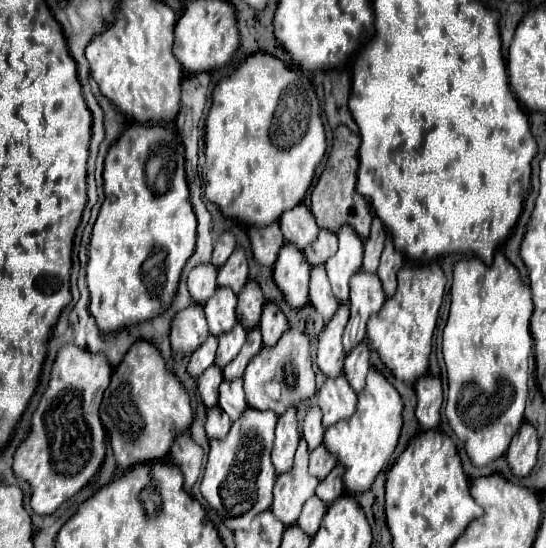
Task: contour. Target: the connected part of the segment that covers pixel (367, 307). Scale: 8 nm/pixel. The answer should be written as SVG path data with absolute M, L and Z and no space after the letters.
M359 270L351 278L351 296L349 296L351 316L343 336L345 352L355 348L365 338L365 324L371 314L377 314L381 310L383 302L385 302L385 294L377 274Z

